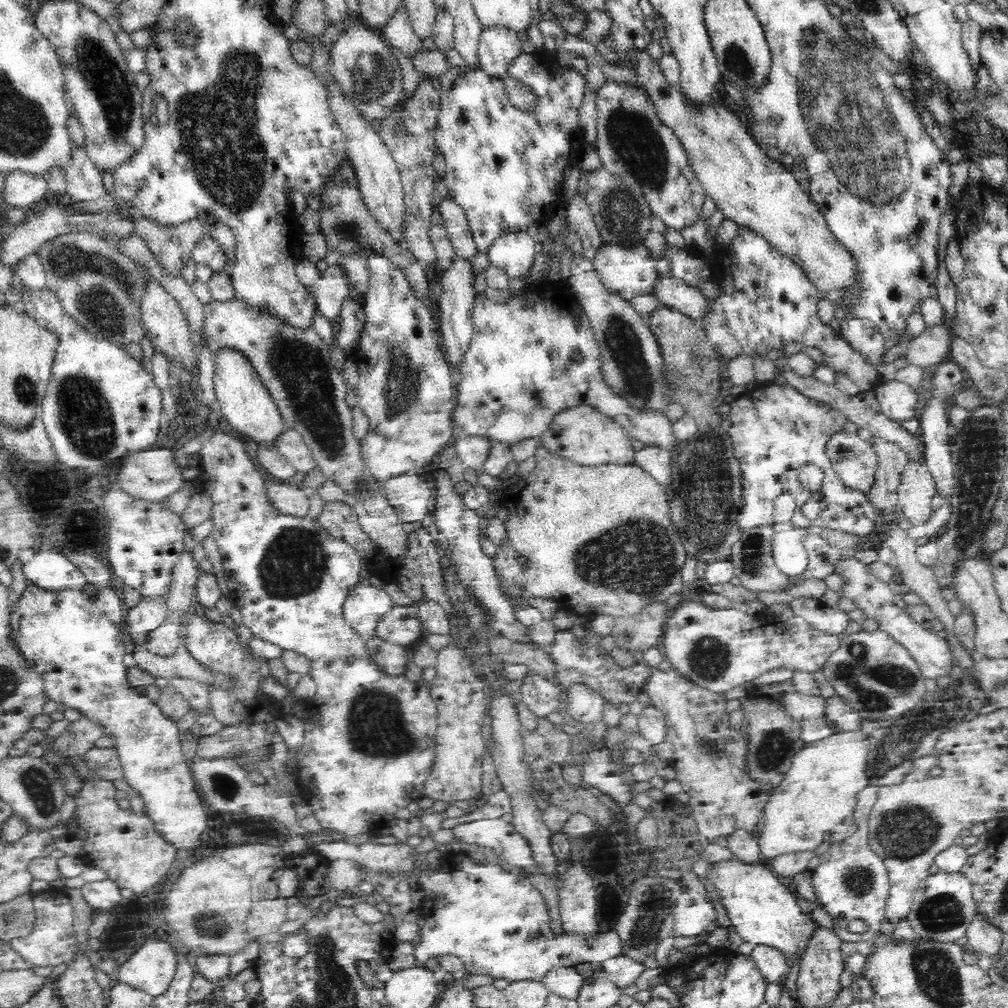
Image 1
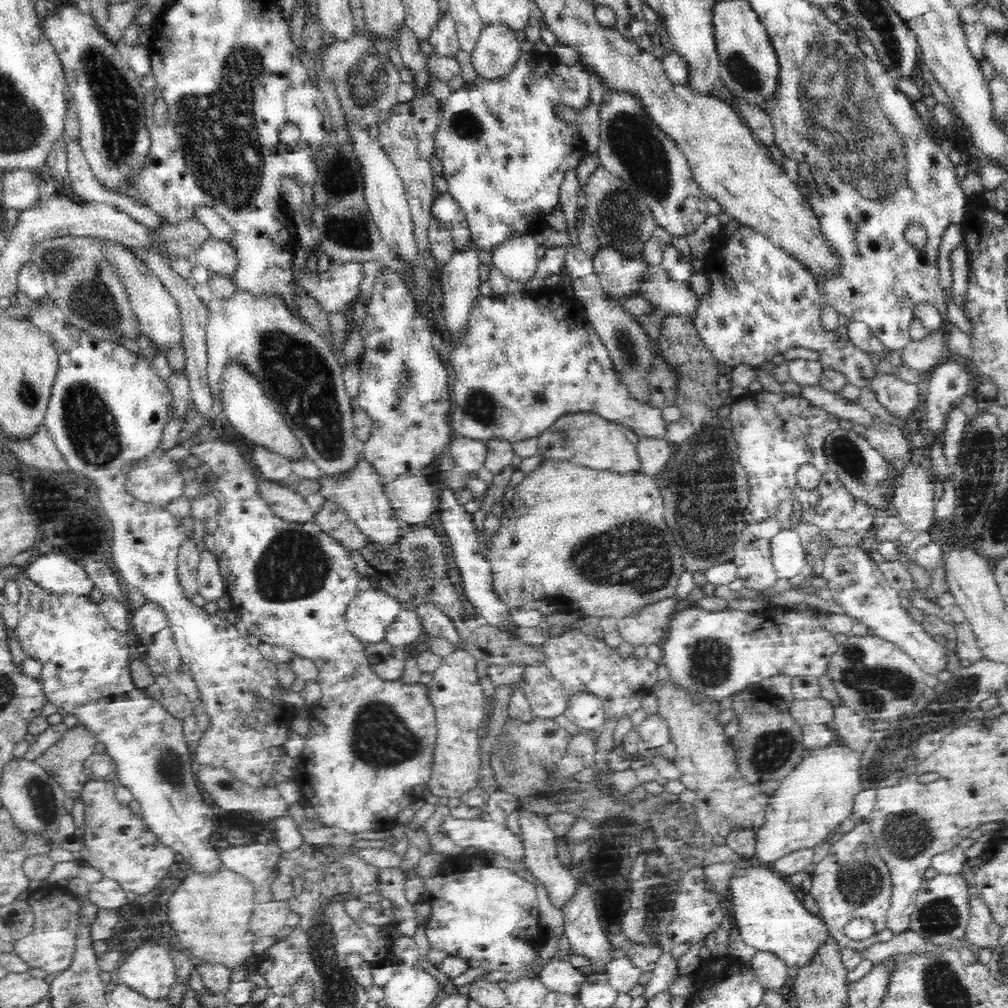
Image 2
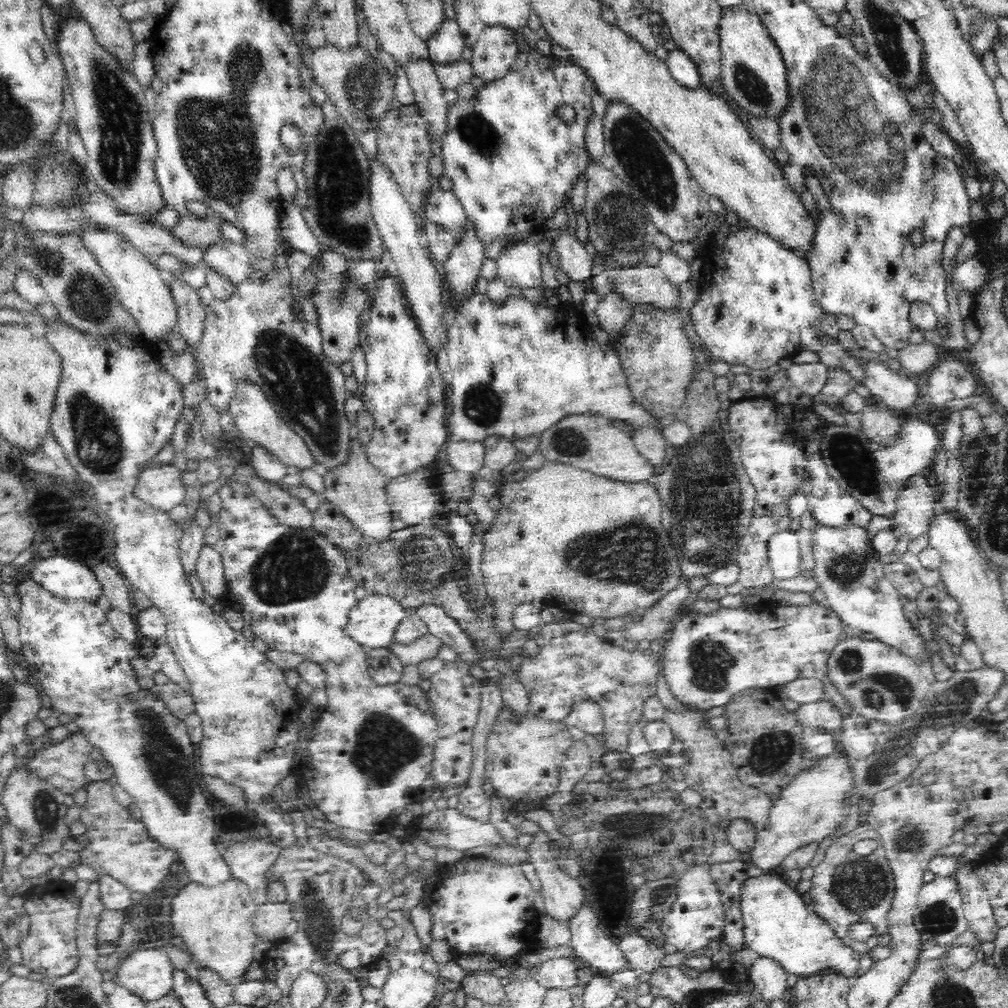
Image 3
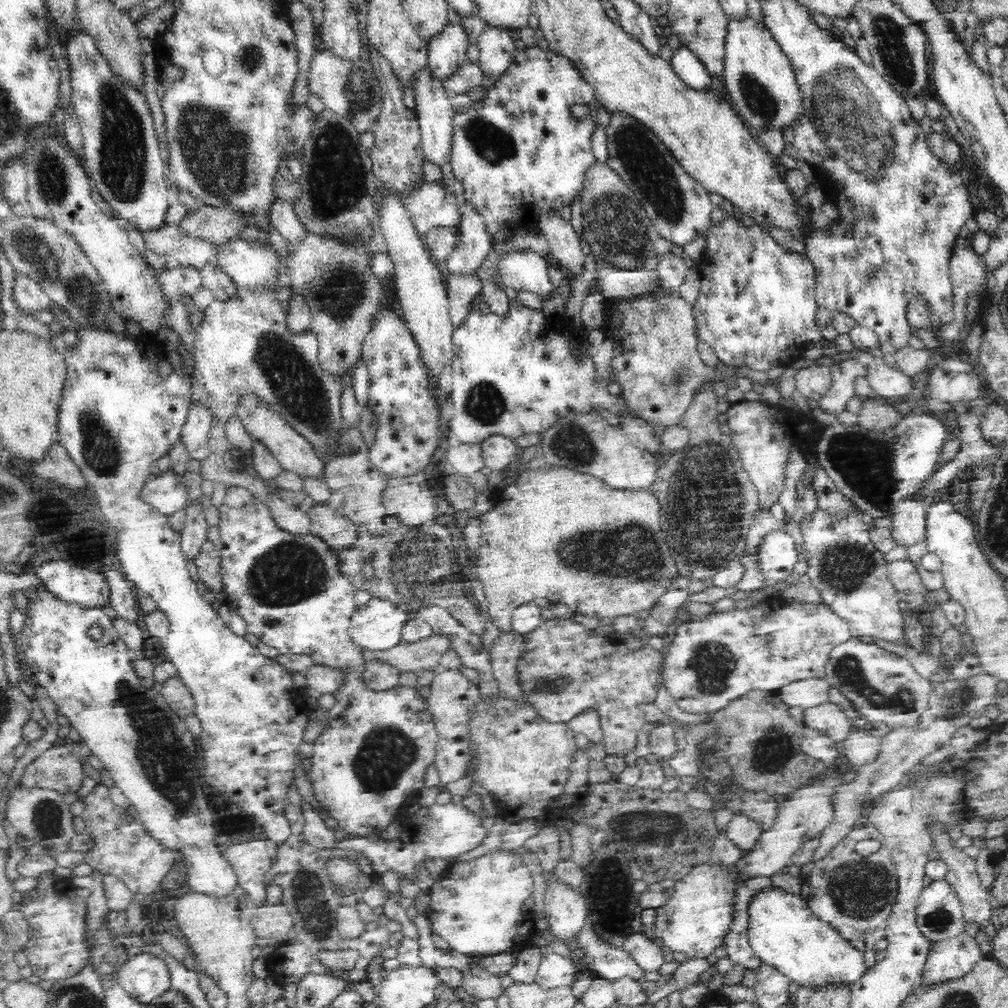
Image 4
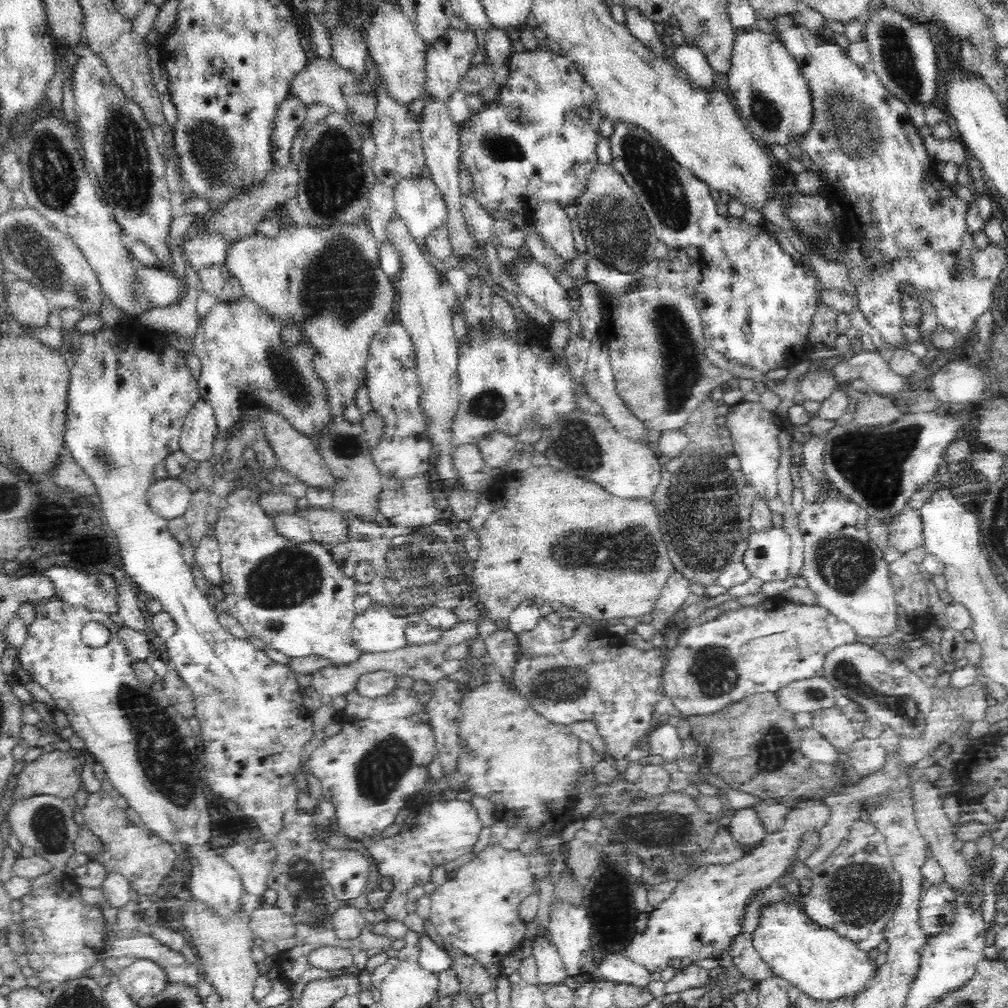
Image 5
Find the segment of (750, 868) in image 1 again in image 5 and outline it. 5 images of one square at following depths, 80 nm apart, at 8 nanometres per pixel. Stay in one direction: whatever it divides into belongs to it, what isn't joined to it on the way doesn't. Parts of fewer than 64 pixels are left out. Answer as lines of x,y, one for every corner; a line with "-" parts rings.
785,898
782,904
774,904
762,910
760,928
754,932
752,940
756,952
777,976
787,981
790,986
796,986
808,998
818,1002
838,1002
846,998
854,1001
854,998
862,990
866,990
870,982
876,978
878,966
870,960
867,952
860,950
855,942
838,936
832,929
814,924
789,898

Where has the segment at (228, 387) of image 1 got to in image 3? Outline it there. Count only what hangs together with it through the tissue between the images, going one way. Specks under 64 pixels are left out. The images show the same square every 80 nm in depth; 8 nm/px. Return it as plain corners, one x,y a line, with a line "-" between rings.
240,382
236,388
236,396
230,402
229,414
239,430
239,434
253,445
260,445
268,449
270,454
276,456
292,471
320,469
316,457
304,442
304,439
292,430
283,418
280,418
278,411
265,397
265,394
249,382

